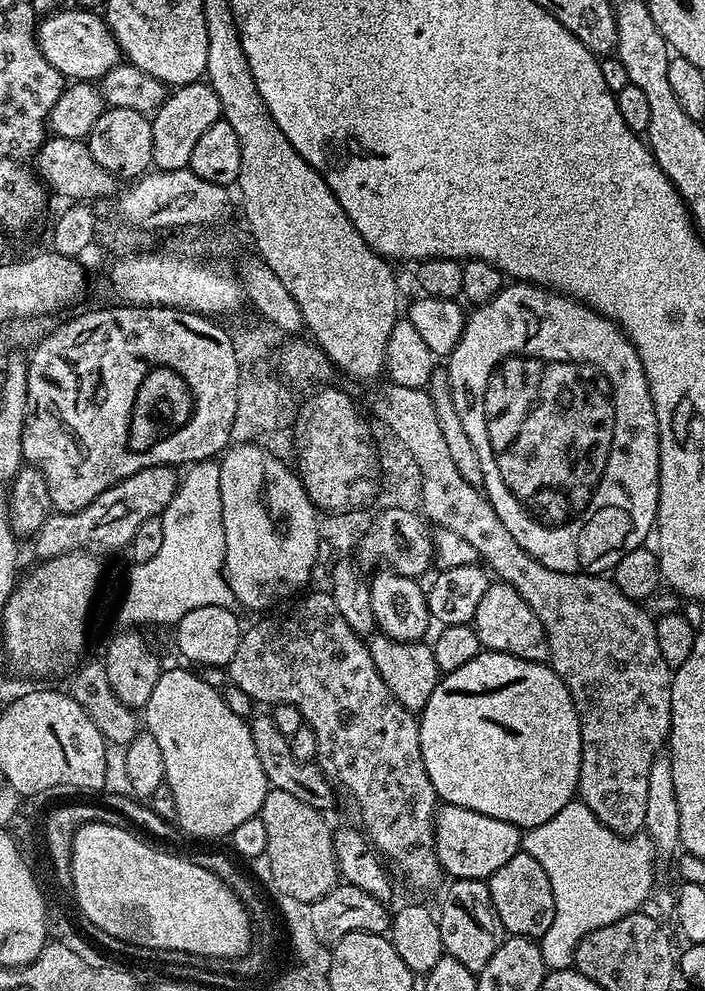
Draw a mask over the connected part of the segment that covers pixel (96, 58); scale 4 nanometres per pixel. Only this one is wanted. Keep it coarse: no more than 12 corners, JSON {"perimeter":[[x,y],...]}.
{"perimeter":[[99,11],[45,15],[36,41],[54,70],[96,82],[122,53]]}

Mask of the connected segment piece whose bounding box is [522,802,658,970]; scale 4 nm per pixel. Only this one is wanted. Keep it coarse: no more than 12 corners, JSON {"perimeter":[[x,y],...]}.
{"perimeter":[[579,802],[527,829],[554,922],[545,969],[571,969],[578,942],[641,911],[658,860]]}

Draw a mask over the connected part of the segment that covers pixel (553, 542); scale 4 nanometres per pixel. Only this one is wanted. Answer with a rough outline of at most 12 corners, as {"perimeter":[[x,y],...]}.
{"perimeter":[[508,282],[446,364],[482,491],[550,570],[653,535],[615,320]]}

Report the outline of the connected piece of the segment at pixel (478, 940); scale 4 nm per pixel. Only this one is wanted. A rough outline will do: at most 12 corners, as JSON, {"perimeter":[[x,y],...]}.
{"perimeter":[[485,881],[438,907],[447,955],[479,974],[506,938]]}

